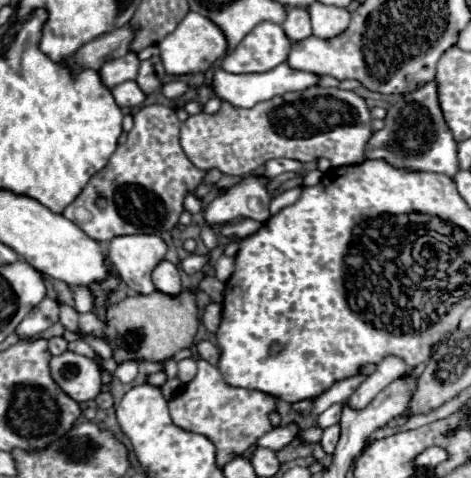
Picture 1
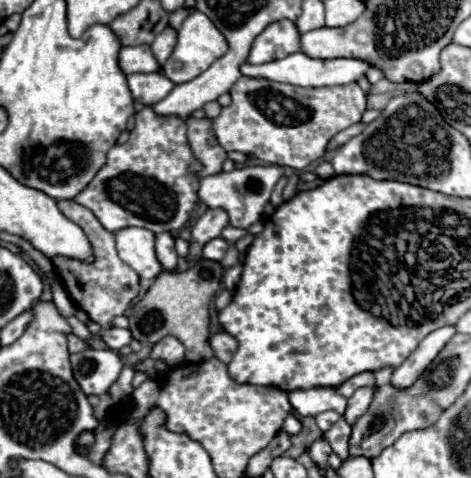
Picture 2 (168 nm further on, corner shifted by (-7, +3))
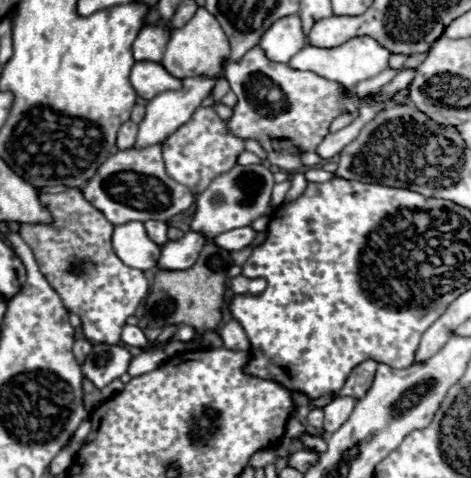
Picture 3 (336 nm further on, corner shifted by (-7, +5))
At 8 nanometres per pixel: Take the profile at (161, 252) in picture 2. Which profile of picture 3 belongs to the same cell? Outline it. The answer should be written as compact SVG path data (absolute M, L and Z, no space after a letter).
M146 221L144 227L146 227L148 237L152 241L156 241L156 245L164 245L164 241L168 241L168 237L166 237L168 225L166 223L162 223L162 221Z

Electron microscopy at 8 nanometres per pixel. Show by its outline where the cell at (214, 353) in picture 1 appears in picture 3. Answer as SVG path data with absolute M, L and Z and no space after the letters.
M228 321L224 327L220 327L218 335L222 337L224 341L224 347L226 349L236 349L236 351L248 351L250 343L248 343L248 337L244 333L244 329L240 327L238 321Z

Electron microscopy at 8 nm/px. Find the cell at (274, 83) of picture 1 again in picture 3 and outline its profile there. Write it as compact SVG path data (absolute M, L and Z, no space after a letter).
M354 37L350 41L346 41L340 47L332 47L332 49L320 49L320 47L312 47L306 45L304 49L300 49L290 61L288 65L292 65L292 69L304 69L304 71L312 71L324 79L342 83L346 89L354 89L356 83L370 79L374 75L378 75L380 71L384 71L388 67L388 57L390 51L380 47L374 39L370 37Z

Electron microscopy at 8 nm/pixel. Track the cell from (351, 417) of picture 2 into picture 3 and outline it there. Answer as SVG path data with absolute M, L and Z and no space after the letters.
M336 397L330 405L324 407L324 431L326 433L334 433L336 429L340 429L340 425L344 421L348 421L352 409L354 409L356 399L352 397Z

